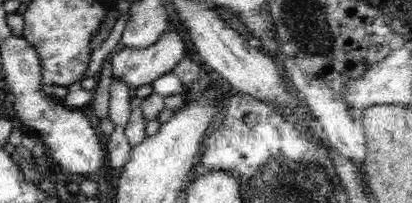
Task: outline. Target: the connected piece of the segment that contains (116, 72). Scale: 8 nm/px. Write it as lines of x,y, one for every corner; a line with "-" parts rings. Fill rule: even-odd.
176,27
166,28
159,38
145,48
118,47
111,55
112,73
114,79
124,80
128,87
134,85
136,89
142,85
151,84
158,77
171,72
172,68
188,54
188,45
184,42
182,30

